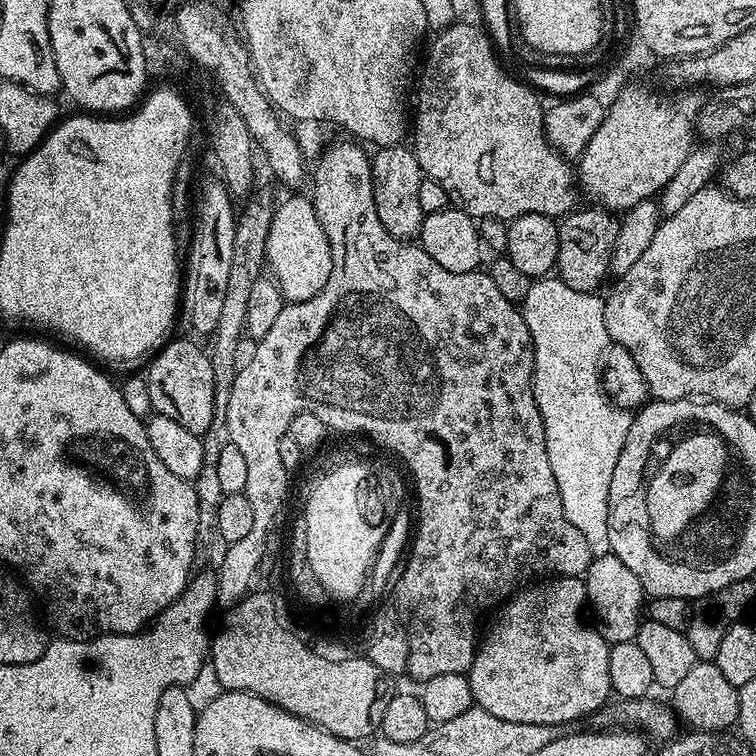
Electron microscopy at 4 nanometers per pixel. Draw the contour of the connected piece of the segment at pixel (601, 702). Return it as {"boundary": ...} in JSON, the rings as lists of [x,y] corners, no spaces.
{"boundary":[[[553,576],[551,578],[541,579],[539,582],[529,583],[527,586],[521,587],[499,609],[500,617],[496,620],[496,625],[487,632],[479,641],[476,657],[474,662],[467,670],[467,678],[470,682],[470,690],[472,691],[472,699],[475,707],[486,710],[490,714],[494,714],[494,718],[506,718],[506,722],[534,722],[535,724],[559,724],[567,726],[575,720],[591,717],[593,712],[600,711],[609,703],[610,697],[613,695],[610,686],[610,654],[608,653],[609,645],[602,638],[602,634],[591,623],[584,621],[584,612],[586,616],[586,597],[584,594],[584,581],[579,576]]]}

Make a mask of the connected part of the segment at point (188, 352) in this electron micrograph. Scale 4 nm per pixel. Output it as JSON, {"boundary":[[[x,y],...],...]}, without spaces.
{"boundary":[[[169,339],[146,364],[150,402],[157,416],[174,418],[190,434],[203,437],[212,426],[214,406],[214,366],[212,357],[195,344],[197,341]]]}

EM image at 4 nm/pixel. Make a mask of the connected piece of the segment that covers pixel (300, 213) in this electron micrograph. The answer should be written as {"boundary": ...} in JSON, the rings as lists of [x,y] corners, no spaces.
{"boundary":[[[292,194],[289,200],[275,205],[270,222],[270,234],[266,238],[265,261],[270,265],[271,275],[280,286],[285,301],[297,304],[314,298],[326,286],[332,269],[332,247],[318,222],[311,199],[307,195]]]}

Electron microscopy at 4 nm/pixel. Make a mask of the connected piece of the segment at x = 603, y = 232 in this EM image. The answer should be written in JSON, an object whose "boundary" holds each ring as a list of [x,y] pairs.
{"boundary":[[[599,206],[587,207],[573,210],[559,221],[560,241],[555,271],[558,273],[558,278],[566,282],[566,286],[570,286],[570,290],[595,293],[596,287],[604,279],[609,279],[612,251],[614,242],[618,238],[620,220],[613,213]]]}

